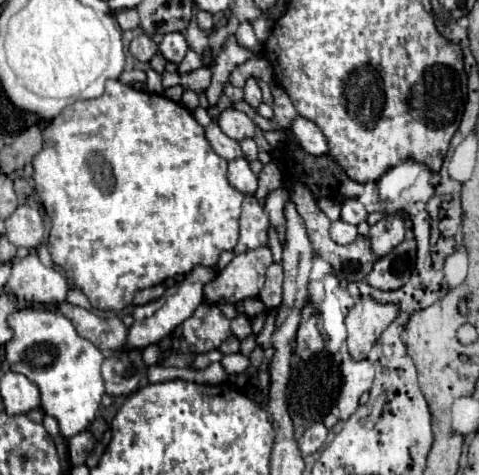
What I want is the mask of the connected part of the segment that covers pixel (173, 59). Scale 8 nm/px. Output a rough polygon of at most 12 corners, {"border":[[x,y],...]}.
{"border":[[167,33],[159,51],[169,63],[181,63],[189,45],[181,33]]}

